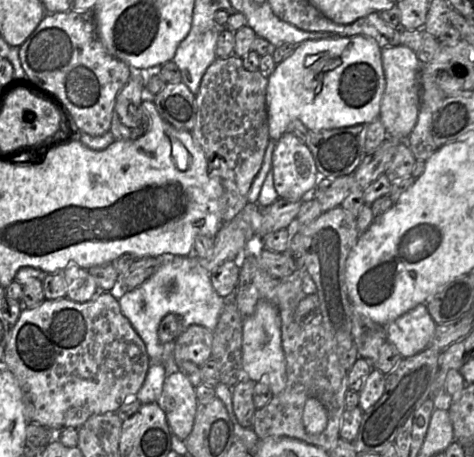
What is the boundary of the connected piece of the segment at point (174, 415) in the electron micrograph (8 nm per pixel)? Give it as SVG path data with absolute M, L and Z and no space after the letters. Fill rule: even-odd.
M179 370L170 371L157 403L165 412L170 431L184 441L193 429L198 407L195 387Z

